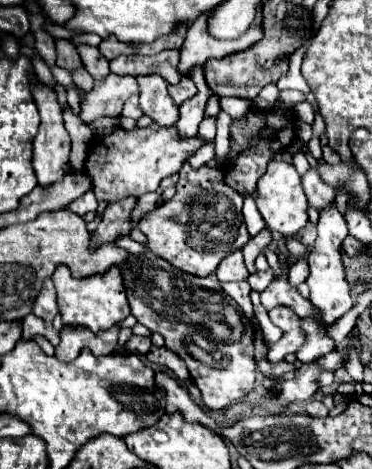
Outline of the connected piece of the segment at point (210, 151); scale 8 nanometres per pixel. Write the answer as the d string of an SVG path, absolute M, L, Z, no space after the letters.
M208 141L204 143L192 157L190 157L190 163L194 163L194 167L202 167L202 163L208 163L210 159L214 159L214 143Z

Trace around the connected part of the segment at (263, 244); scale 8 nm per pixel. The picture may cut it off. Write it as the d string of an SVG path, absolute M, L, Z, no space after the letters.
M264 227L256 237L252 237L252 239L248 241L246 247L242 249L246 267L248 267L250 273L256 273L256 269L254 269L254 259L256 259L256 257L270 245L270 241L272 241L272 235L270 235L270 231Z

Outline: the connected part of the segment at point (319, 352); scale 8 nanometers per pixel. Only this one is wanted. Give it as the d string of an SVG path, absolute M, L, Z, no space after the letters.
M302 319L302 323L306 323L306 331L310 331L310 339L306 339L306 347L302 347L296 357L302 361L302 363L310 363L326 353L330 353L334 349L334 343L330 339L326 339L326 335L322 335L322 329L320 327L314 327L314 323L310 323L310 319Z

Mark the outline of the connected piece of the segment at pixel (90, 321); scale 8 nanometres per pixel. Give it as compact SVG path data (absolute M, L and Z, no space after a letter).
M58 265L52 275L52 283L56 287L58 309L60 309L64 325L80 325L96 333L100 329L110 329L112 325L120 323L130 313L130 307L126 303L126 289L122 283L122 273L118 267L110 267L102 275L76 279L72 277L66 265Z

